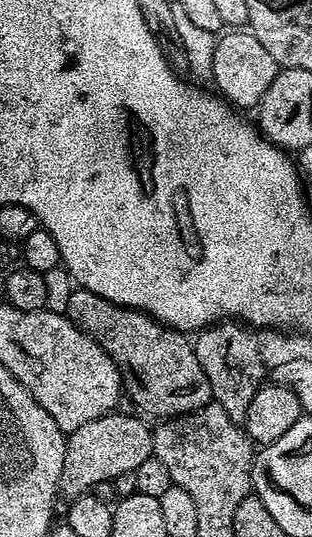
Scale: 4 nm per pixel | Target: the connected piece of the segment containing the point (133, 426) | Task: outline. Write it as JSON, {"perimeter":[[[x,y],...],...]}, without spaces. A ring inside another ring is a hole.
{"perimeter":[[[115,410],[106,416],[85,422],[85,426],[69,433],[66,437],[65,462],[61,462],[58,490],[60,497],[74,498],[88,495],[92,490],[112,483],[121,474],[135,473],[137,466],[141,466],[145,458],[153,455],[152,429],[147,428],[146,419],[135,416],[122,416],[119,410]]]}

